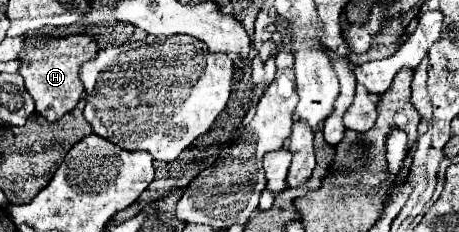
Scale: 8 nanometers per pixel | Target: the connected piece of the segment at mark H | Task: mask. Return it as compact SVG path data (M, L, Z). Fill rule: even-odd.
M69 35L69 37L23 37L23 47L17 55L21 67L19 73L25 79L29 95L35 99L37 113L49 123L59 121L65 113L73 111L83 95L83 83L79 79L81 65L95 59L99 53L97 41L91 35Z

